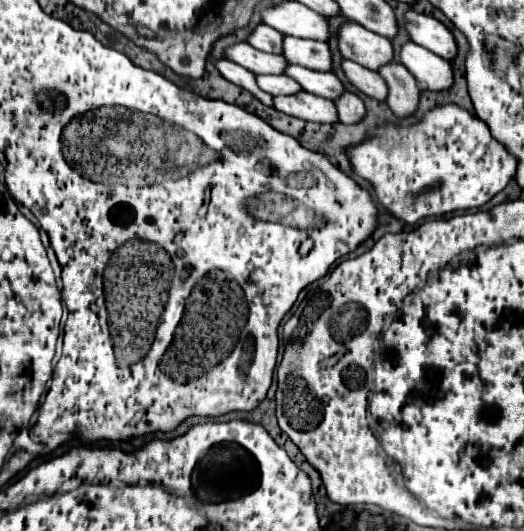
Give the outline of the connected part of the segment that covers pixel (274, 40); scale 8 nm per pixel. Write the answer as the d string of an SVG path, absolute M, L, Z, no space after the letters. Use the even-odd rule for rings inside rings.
M258 25L254 33L248 37L248 43L254 45L254 49L266 51L266 53L282 53L282 39L284 35L268 25Z

